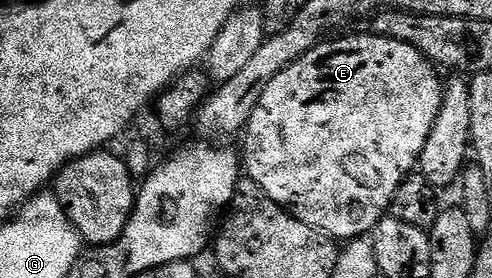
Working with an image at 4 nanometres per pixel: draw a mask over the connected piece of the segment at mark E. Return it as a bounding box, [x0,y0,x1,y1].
[242,36,445,240]

